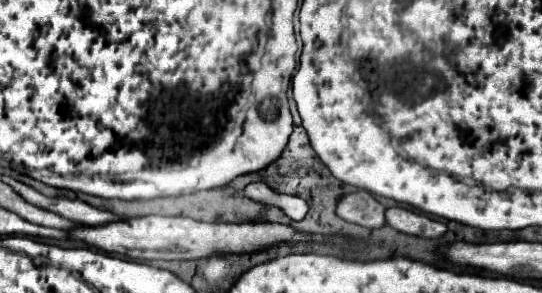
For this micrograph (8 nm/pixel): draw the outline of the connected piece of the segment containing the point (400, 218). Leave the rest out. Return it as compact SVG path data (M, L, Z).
M390 207L386 211L386 223L400 233L422 237L422 239L440 239L446 233L446 225L442 221L434 221L426 215L402 207Z

